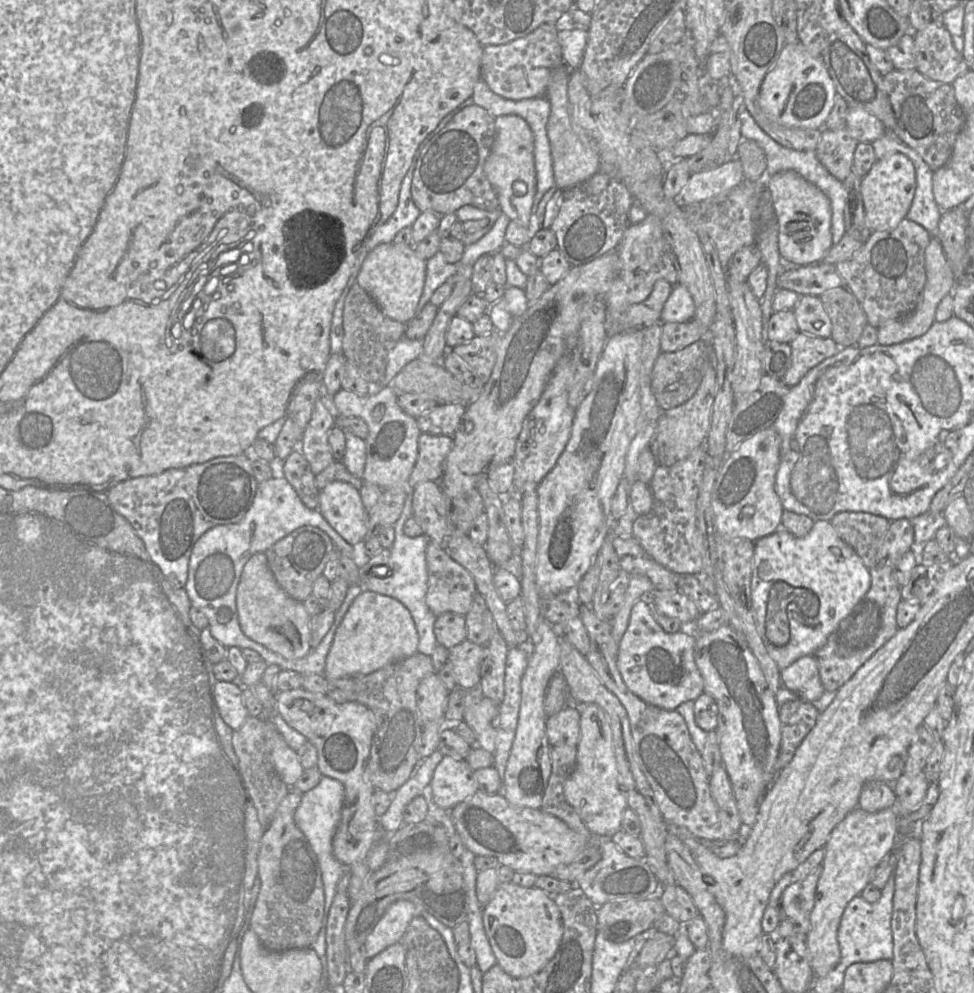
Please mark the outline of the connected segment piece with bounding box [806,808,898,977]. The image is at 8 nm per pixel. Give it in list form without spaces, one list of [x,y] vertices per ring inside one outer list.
[[[862,808],[853,809],[832,830],[824,846],[825,855],[820,865],[821,874],[806,935],[814,976],[825,976],[838,964],[841,954],[837,935],[843,912],[847,904],[869,884],[872,873],[896,849],[897,831],[898,814],[895,809],[867,812]]]

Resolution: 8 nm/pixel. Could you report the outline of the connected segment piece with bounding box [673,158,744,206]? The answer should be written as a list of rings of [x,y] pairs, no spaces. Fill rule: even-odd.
[[[735,158],[715,169],[692,173],[688,183],[673,200],[679,205],[691,205],[719,196],[744,181],[743,167]]]

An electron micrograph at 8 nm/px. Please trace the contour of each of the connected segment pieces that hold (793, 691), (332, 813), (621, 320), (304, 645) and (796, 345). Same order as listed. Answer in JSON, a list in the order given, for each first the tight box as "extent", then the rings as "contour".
[{"extent":[776,655,826,707],"contour":[[[813,655],[799,658],[781,670],[780,676],[784,687],[776,693],[779,707],[798,698],[814,702],[826,692],[820,679],[817,660]]]},{"extent":[294,776,346,913],"contour":[[[323,776],[317,786],[301,795],[301,802],[294,814],[295,823],[307,837],[320,863],[324,881],[324,904],[326,913],[334,898],[333,883],[335,880],[335,870],[346,870],[346,867],[334,857],[332,843],[333,836],[341,818],[341,812],[344,806],[344,795],[345,789],[340,781]]]},{"extent":[605,279,673,336],"contour":[[[664,279],[658,280],[650,295],[642,302],[633,303],[623,311],[606,311],[605,330],[607,336],[646,330],[661,321],[663,307],[669,298],[673,284]]]},{"extent":[236,553,310,659],"contour":[[[265,553],[254,554],[245,564],[236,594],[239,623],[244,634],[286,659],[305,657],[310,648],[310,619],[302,602],[290,597],[277,583]]]},{"extent":[782,332,841,387],"contour":[[[799,332],[789,344],[792,362],[782,377],[782,381],[788,387],[798,384],[810,369],[836,355],[841,348],[831,337],[821,338],[804,332]]]}]

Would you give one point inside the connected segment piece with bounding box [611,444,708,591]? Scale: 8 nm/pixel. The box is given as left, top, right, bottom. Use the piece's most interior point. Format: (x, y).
(665, 543)

